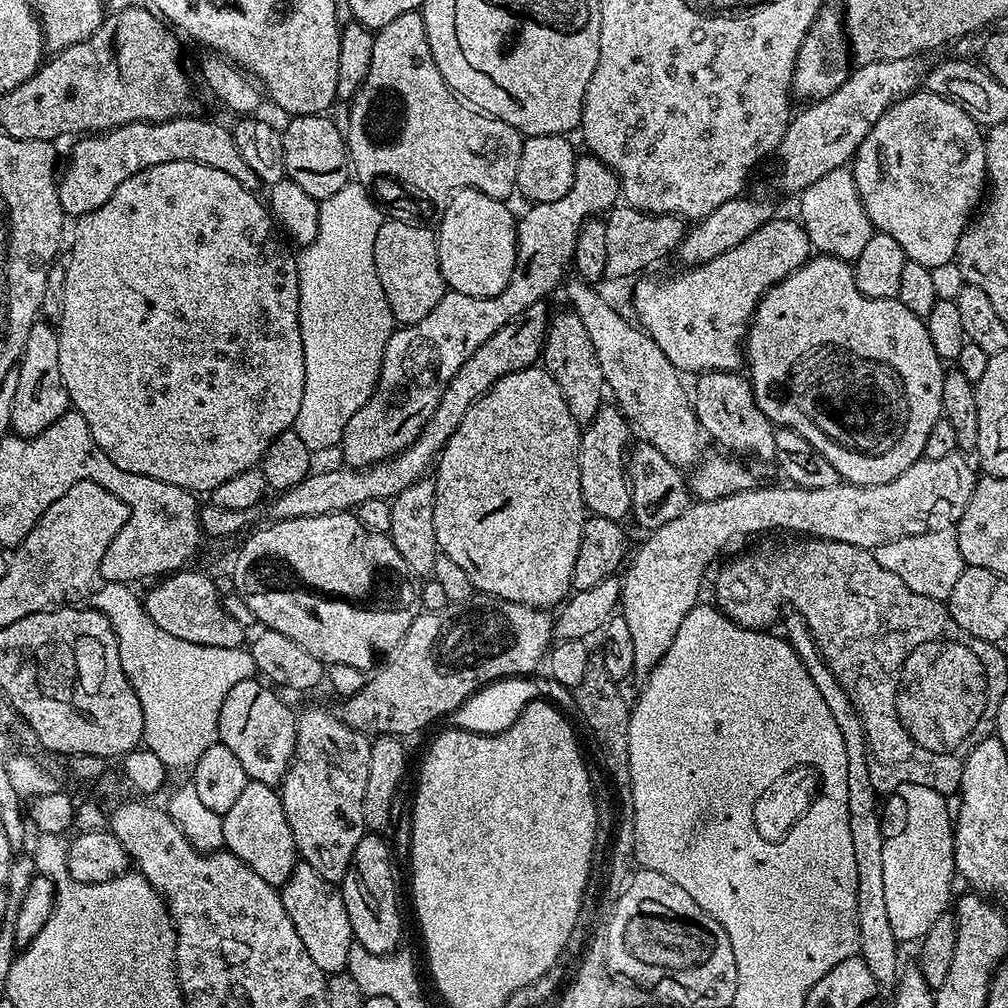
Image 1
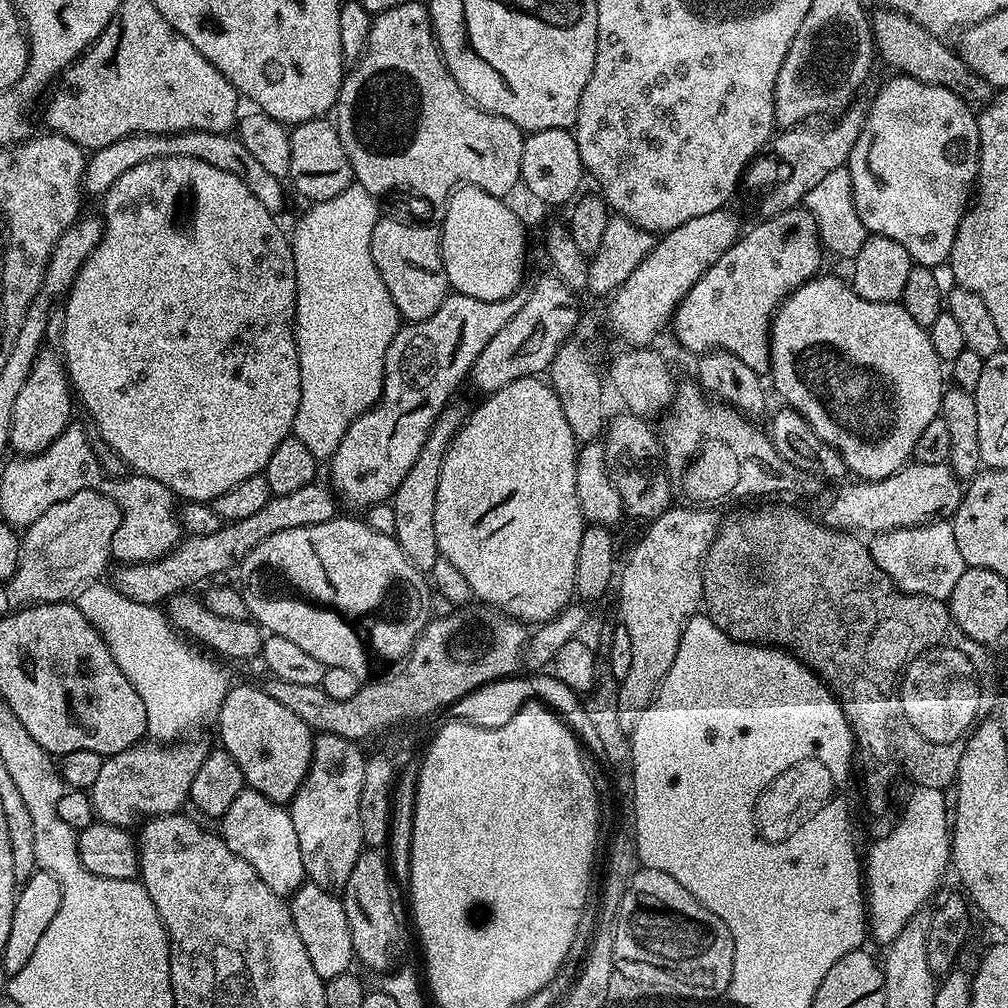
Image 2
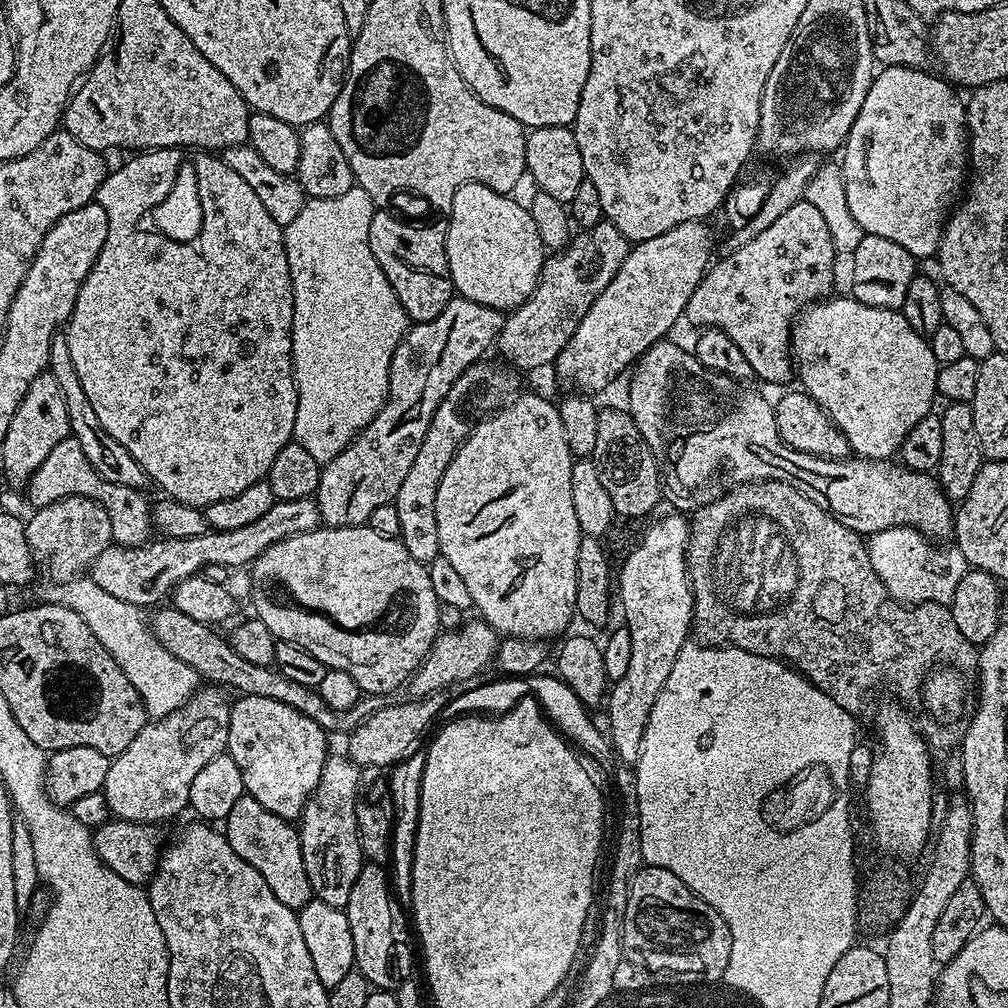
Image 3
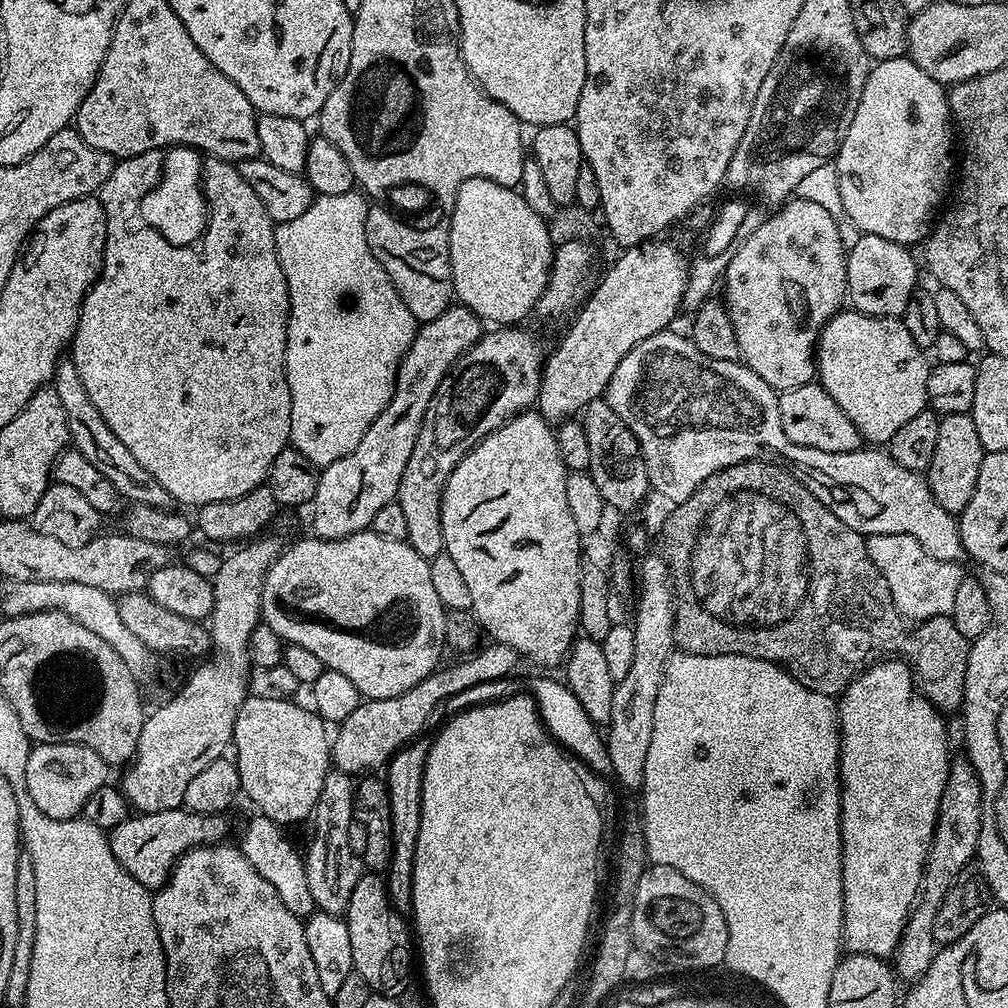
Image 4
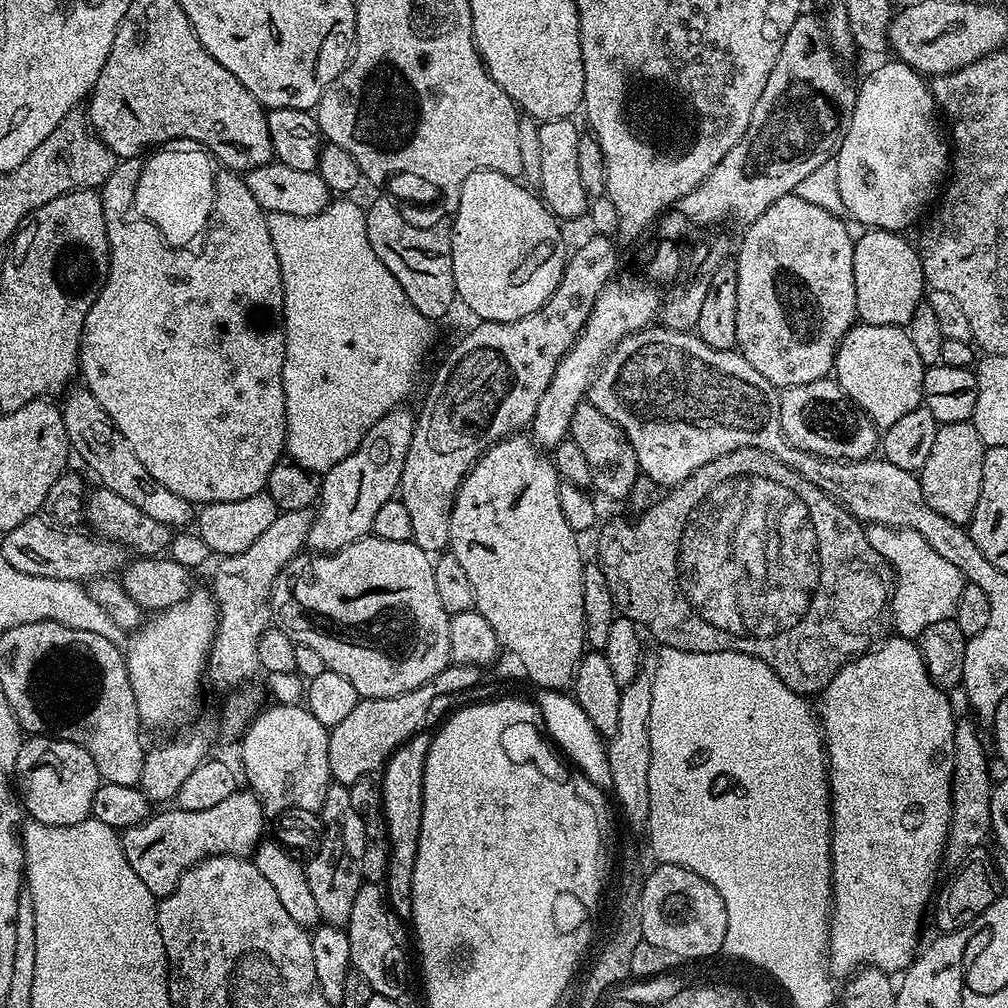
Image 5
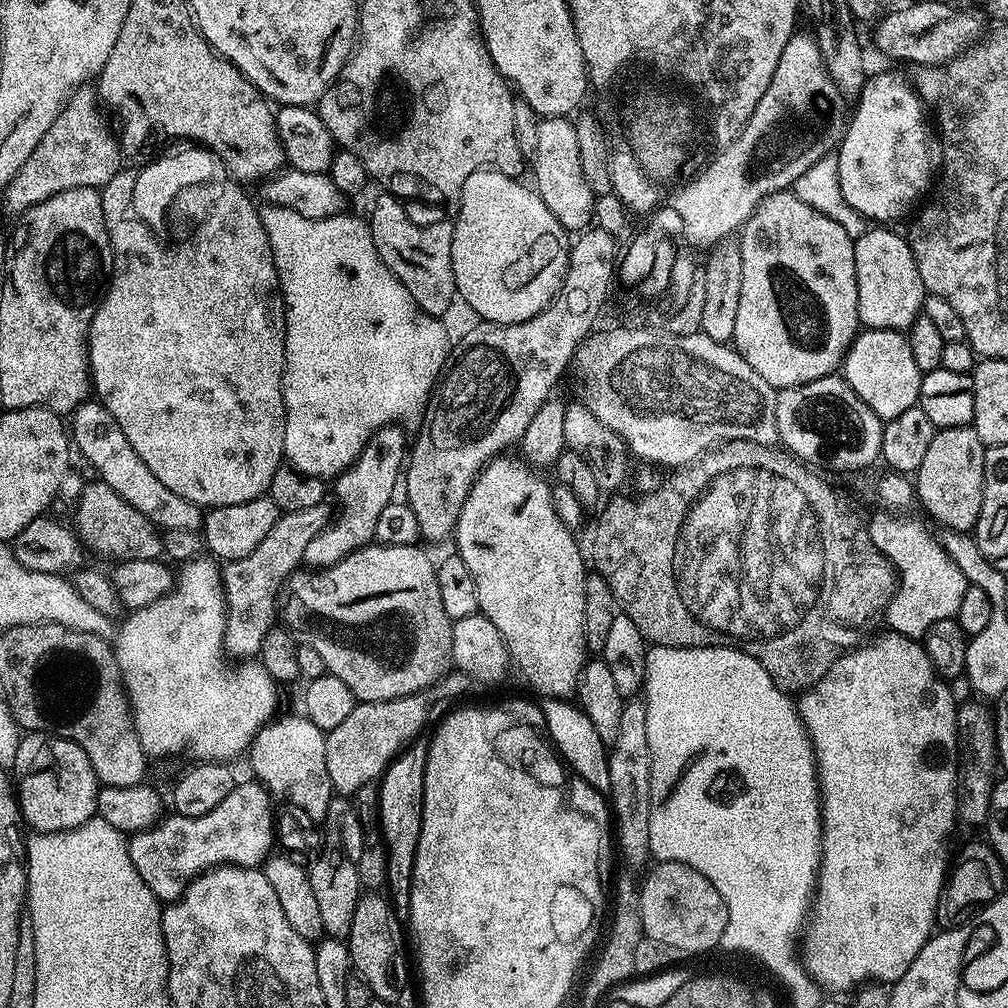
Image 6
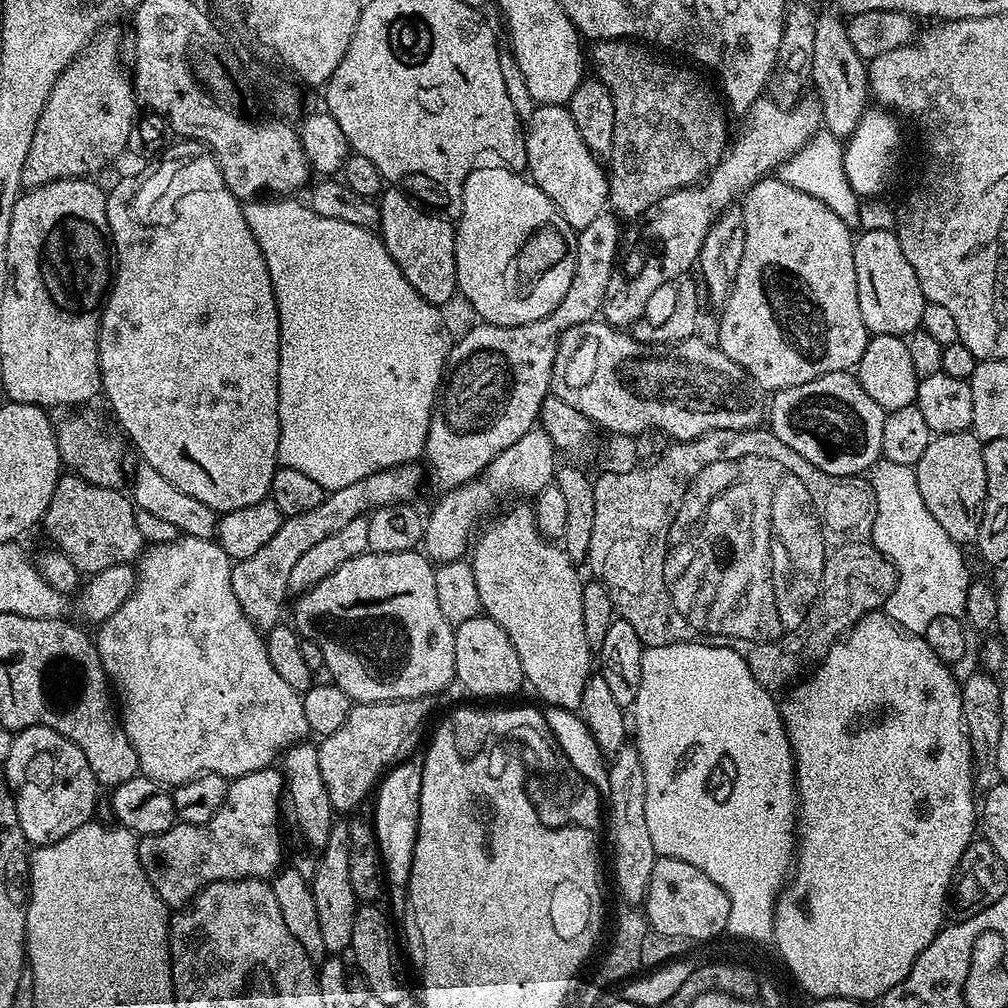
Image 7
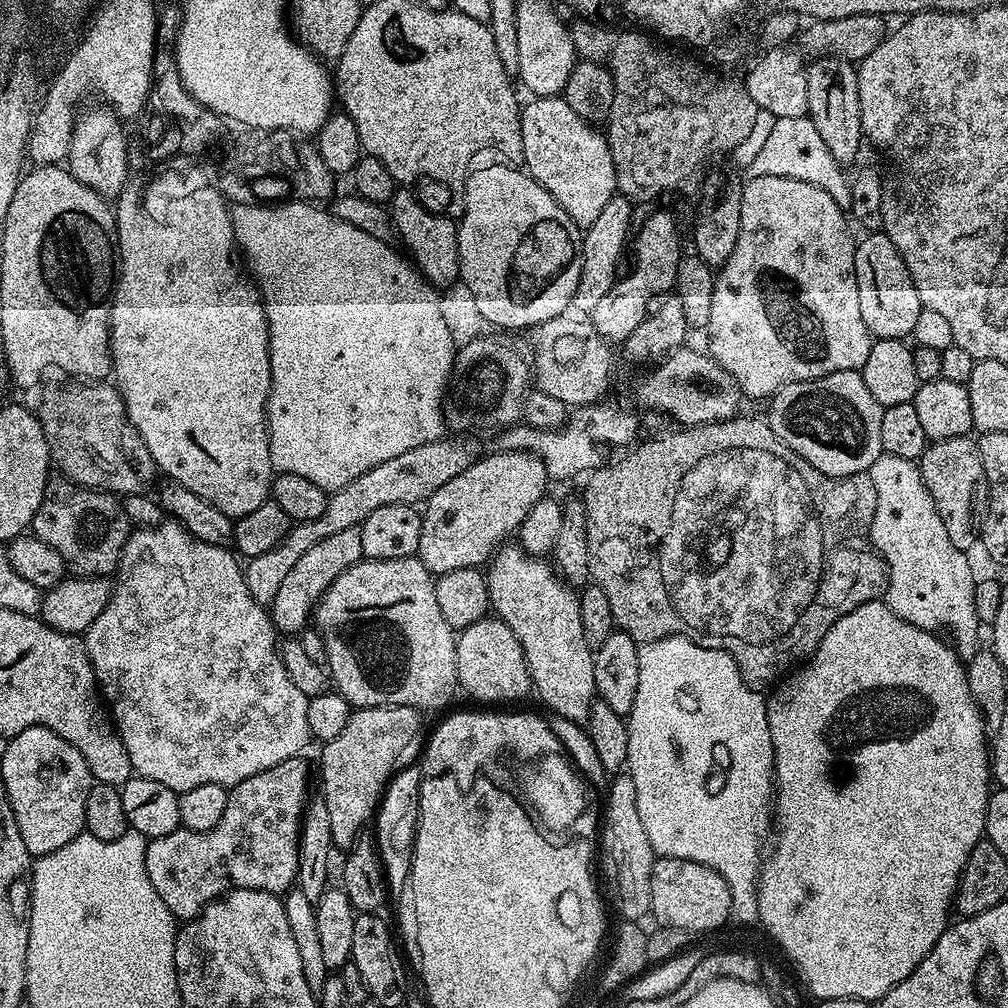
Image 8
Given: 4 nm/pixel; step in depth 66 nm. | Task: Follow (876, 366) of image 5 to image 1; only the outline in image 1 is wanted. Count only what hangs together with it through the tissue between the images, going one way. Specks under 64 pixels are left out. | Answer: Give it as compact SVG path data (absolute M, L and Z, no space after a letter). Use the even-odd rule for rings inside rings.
M823 254L813 255L798 270L794 270L780 284L774 285L765 296L760 299L760 305L756 307L756 313L752 316L752 323L748 326L746 337L746 364L748 360L747 375L750 377L752 393L756 396L756 405L766 414L766 418L772 421L772 403L778 397L784 396L784 372L788 372L788 364L792 364L792 356L796 352L804 352L808 344L820 344L820 340L840 340L840 344L852 344L856 352L864 352L864 356L880 356L880 360L892 360L900 372L904 372L906 381L906 395L908 396L908 432L900 436L900 444L892 448L892 452L878 458L865 458L856 456L852 452L844 452L844 448L836 448L836 444L826 442L816 428L812 428L809 420L804 420L804 416L796 416L796 424L792 429L802 438L806 438L838 470L841 481L849 484L861 484L862 486L882 486L902 470L910 470L914 462L918 462L926 450L926 438L930 435L930 430L934 427L934 422L942 418L942 386L946 373L945 365L938 358L934 346L930 343L928 325L921 317L914 315L910 309L900 304L898 299L875 300L862 290L858 290L856 285L856 273L853 265L847 260L840 260L836 256L826 256Z

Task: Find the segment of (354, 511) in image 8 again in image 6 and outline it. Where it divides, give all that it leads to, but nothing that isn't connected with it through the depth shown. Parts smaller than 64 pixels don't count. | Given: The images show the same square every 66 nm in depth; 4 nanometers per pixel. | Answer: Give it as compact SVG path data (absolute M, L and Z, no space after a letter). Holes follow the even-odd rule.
M322 503L306 510L281 514L270 529L270 534L262 538L261 544L252 553L246 554L246 558L227 561L222 572L224 600L228 603L224 647L233 657L250 658L259 653L262 638L266 638L266 634L277 623L278 597L287 585L288 577L301 567L307 544L318 538L318 534L322 534L322 530L330 523L328 507L327 503Z

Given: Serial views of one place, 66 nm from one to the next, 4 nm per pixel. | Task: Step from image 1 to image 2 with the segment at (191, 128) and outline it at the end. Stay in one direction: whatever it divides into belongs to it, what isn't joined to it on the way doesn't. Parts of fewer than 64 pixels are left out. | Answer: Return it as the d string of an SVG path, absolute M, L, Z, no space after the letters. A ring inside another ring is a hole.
M141 132L122 138L118 142L110 142L110 146L95 149L88 156L88 167L84 173L83 191L96 198L103 197L108 187L126 170L134 170L147 160L159 161L161 156L181 156L182 158L198 158L210 166L218 166L218 170L226 170L234 174L266 206L270 213L279 213L279 208L284 204L284 184L274 179L266 170L262 170L261 164L254 159L254 154L242 146L242 142L235 135L227 132L173 132L170 136L155 136L154 134L142 134Z

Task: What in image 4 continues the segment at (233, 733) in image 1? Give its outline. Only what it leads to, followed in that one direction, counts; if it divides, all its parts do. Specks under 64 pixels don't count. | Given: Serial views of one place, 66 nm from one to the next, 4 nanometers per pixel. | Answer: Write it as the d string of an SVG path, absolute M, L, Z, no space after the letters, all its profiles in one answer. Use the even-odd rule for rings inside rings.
M249 695L234 722L231 747L236 748L234 763L240 775L243 795L252 796L256 788L268 788L268 805L262 808L263 815L273 818L280 816L311 817L316 810L318 794L326 782L332 764L330 732L325 721L316 715L311 707L303 708L292 700L279 700L276 696Z

